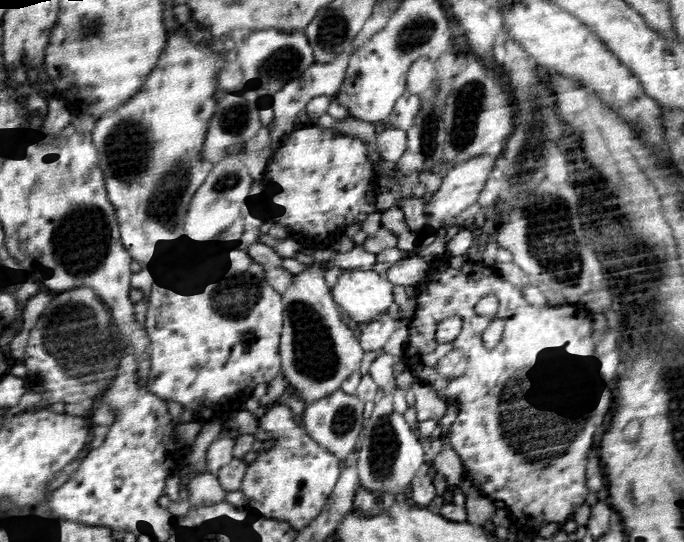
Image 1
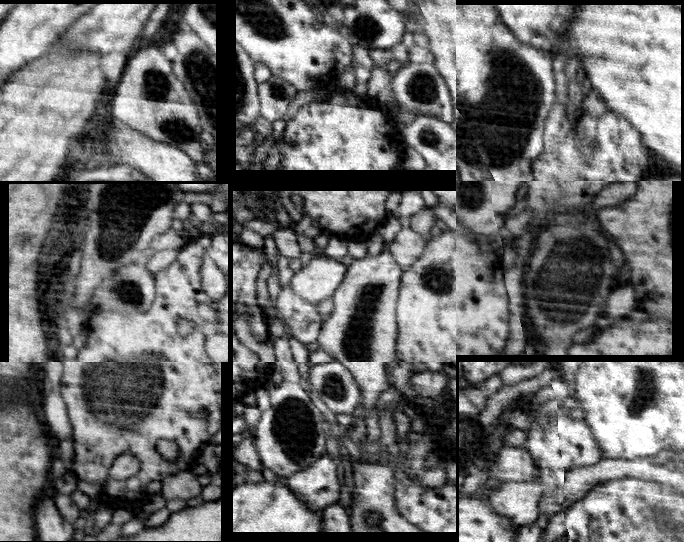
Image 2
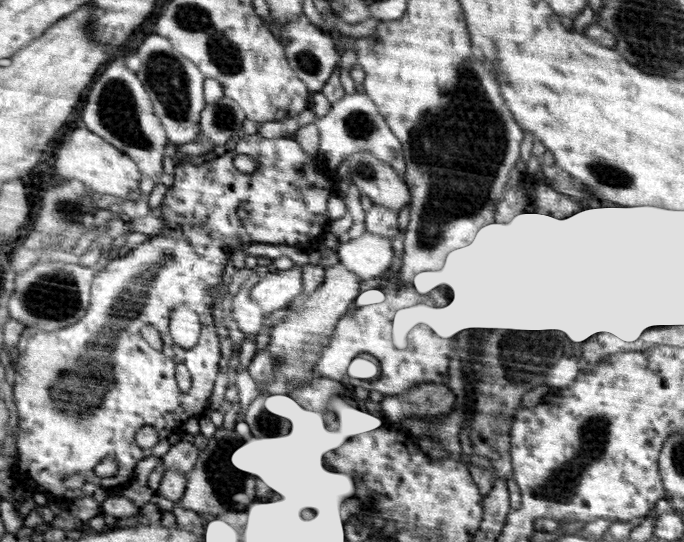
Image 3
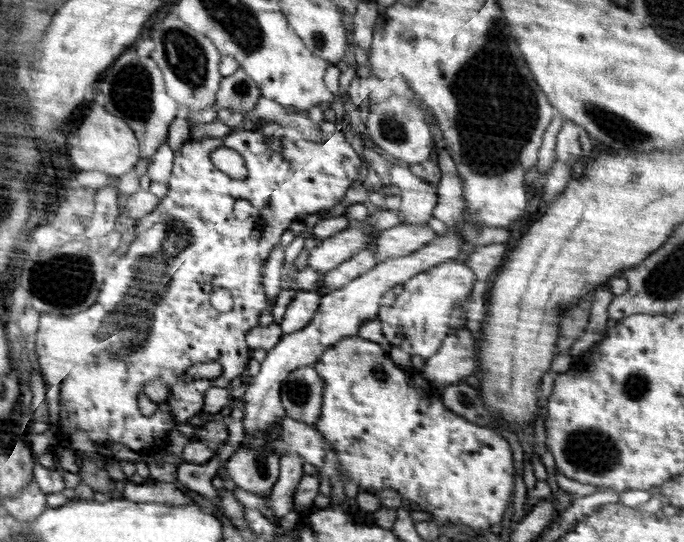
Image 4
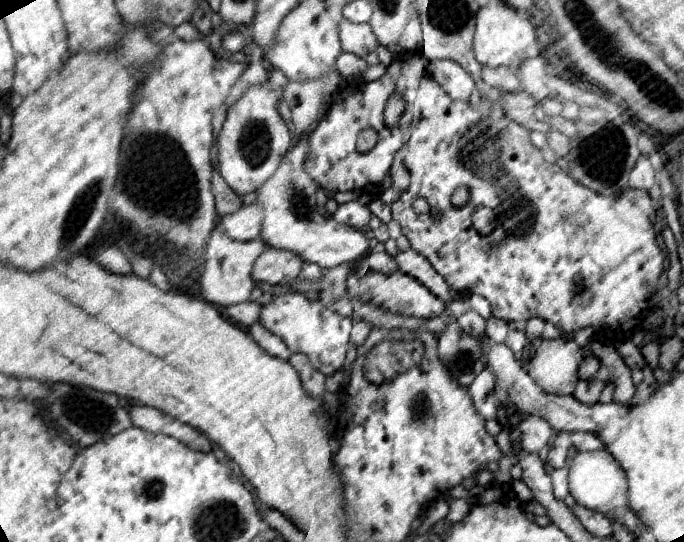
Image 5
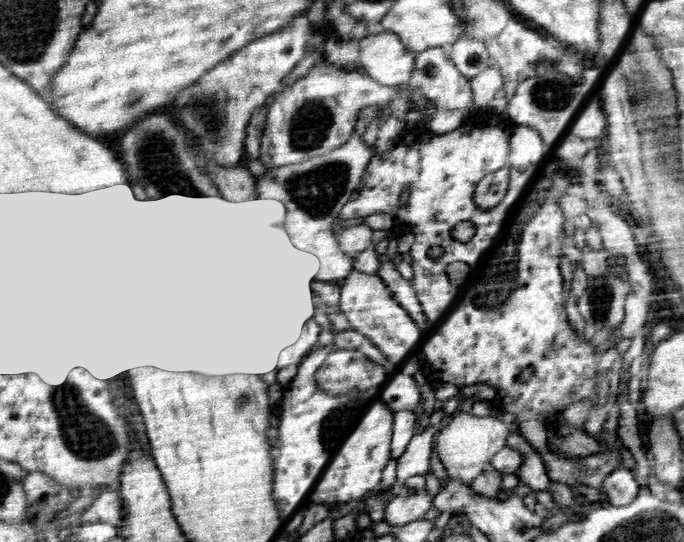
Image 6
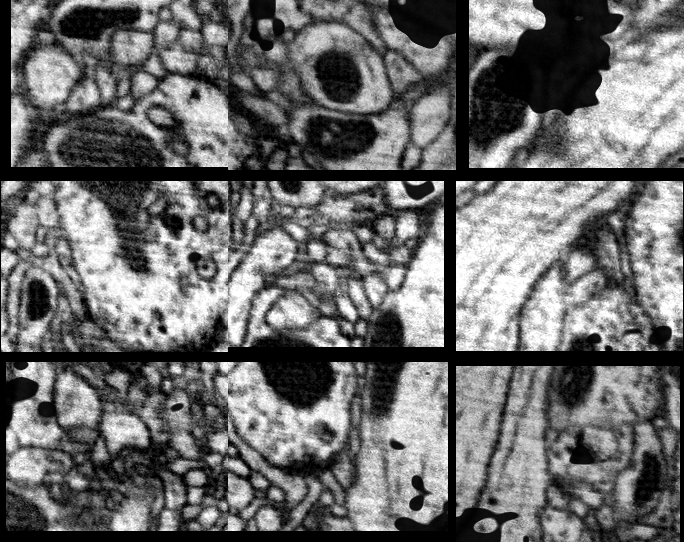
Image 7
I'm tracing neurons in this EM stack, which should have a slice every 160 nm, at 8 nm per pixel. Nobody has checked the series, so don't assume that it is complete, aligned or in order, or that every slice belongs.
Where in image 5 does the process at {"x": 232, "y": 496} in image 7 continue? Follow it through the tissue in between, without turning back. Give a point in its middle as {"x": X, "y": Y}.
{"x": 535, "y": 433}

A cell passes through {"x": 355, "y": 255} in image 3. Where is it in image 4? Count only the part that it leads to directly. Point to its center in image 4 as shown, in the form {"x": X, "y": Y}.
{"x": 419, "y": 198}

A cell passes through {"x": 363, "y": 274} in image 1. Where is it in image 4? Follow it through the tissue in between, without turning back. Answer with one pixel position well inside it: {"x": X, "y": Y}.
{"x": 329, "y": 254}

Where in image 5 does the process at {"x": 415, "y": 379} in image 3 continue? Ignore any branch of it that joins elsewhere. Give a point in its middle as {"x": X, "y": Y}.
{"x": 305, "y": 326}

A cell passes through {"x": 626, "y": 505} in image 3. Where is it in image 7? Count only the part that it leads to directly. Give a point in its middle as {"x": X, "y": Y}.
{"x": 608, "y": 373}

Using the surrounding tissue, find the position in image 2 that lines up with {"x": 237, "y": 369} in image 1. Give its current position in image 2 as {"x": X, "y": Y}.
{"x": 443, "y": 353}

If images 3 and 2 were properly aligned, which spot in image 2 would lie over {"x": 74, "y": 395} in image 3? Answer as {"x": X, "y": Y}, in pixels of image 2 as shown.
{"x": 125, "y": 383}

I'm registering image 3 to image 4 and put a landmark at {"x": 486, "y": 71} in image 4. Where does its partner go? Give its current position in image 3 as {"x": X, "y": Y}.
{"x": 452, "y": 105}

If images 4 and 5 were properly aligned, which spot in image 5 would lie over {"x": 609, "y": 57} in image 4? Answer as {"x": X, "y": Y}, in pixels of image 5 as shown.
{"x": 30, "y": 187}

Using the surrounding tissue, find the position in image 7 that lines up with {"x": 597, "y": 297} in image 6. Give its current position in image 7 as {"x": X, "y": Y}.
{"x": 36, "y": 273}

